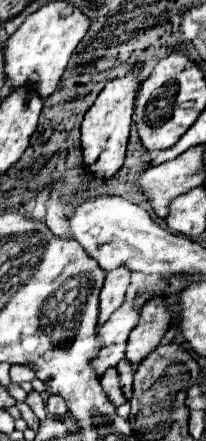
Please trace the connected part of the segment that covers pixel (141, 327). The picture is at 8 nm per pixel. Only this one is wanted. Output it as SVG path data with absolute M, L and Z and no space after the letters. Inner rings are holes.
M164 296L150 298L140 312L138 326L130 332L126 358L132 364L144 360L160 344L170 322L172 322L172 312L166 298Z

